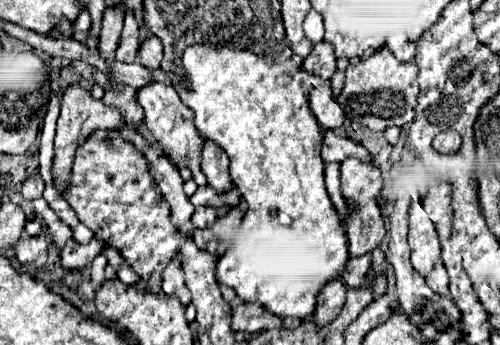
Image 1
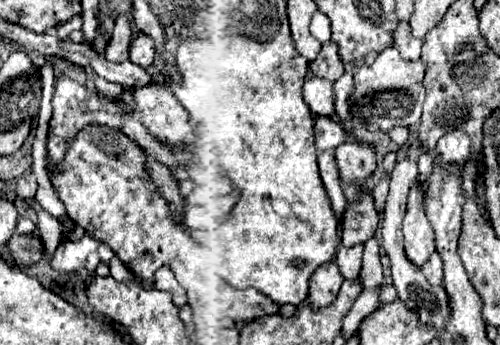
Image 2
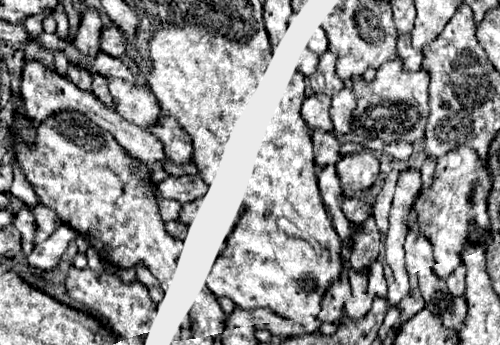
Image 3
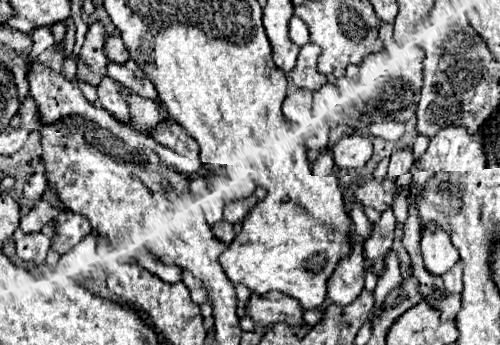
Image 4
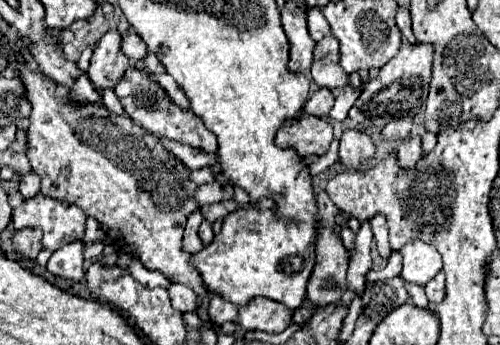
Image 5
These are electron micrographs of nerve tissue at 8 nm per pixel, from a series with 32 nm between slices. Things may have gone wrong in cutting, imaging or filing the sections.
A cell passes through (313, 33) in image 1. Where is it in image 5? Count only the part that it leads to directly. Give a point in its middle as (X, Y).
(319, 27)

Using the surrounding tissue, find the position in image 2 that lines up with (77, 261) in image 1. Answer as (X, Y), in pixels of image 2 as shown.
(71, 259)

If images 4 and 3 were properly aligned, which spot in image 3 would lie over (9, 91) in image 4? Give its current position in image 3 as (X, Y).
(0, 82)

